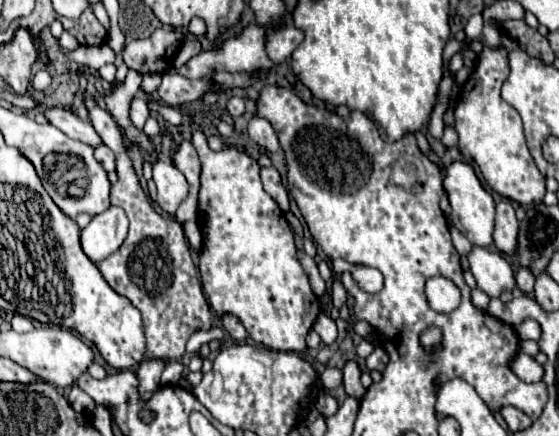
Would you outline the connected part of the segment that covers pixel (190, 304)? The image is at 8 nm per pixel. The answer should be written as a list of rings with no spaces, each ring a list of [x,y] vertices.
[[[84,96],[84,106],[88,108],[88,118],[96,132],[100,134],[102,142],[118,156],[120,180],[112,184],[110,200],[114,206],[120,206],[130,220],[130,230],[124,244],[104,262],[100,262],[98,270],[118,294],[126,296],[142,312],[146,332],[146,356],[182,360],[186,342],[194,334],[194,330],[198,328],[208,330],[214,320],[208,300],[202,294],[202,284],[184,230],[180,222],[166,214],[158,214],[152,208],[150,198],[142,190],[140,180],[134,172],[132,160],[124,152],[124,138],[114,118],[104,108],[100,108],[96,98],[92,96]]]

